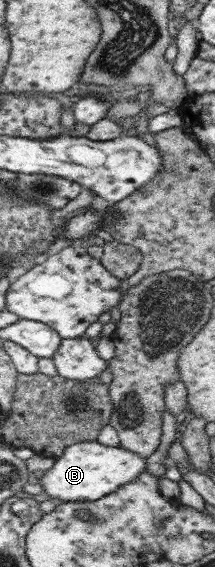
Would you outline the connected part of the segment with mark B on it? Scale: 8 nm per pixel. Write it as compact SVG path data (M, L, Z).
M96 441L77 442L54 457L53 465L41 475L38 483L47 496L53 500L57 498L61 503L94 501L139 476L145 470L144 459L120 446L103 446Z

